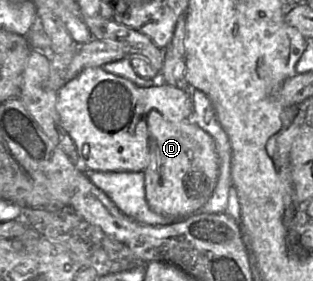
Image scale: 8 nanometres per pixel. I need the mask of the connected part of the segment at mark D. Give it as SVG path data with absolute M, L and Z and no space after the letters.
M158 111L147 115L149 160L144 170L145 198L151 210L176 220L190 217L211 197L219 176L219 158L212 137L193 120L168 121Z

